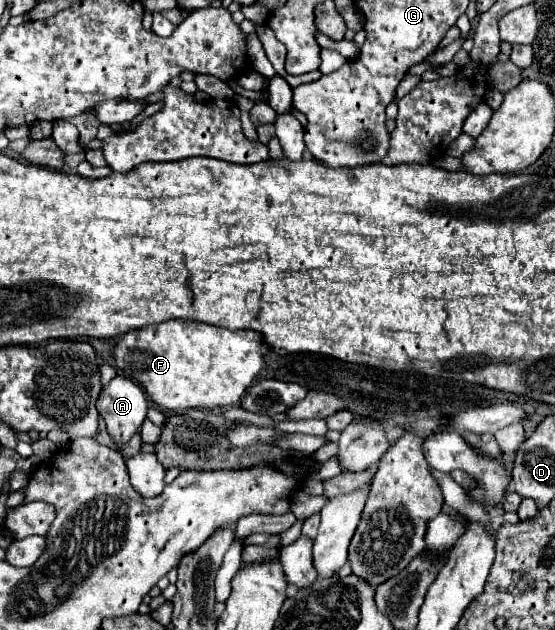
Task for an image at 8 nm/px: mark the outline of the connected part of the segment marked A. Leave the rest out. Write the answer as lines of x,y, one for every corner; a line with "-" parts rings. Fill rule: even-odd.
118,374
102,390
96,408
106,422
110,436
118,444
124,444
146,420
148,400
136,380

